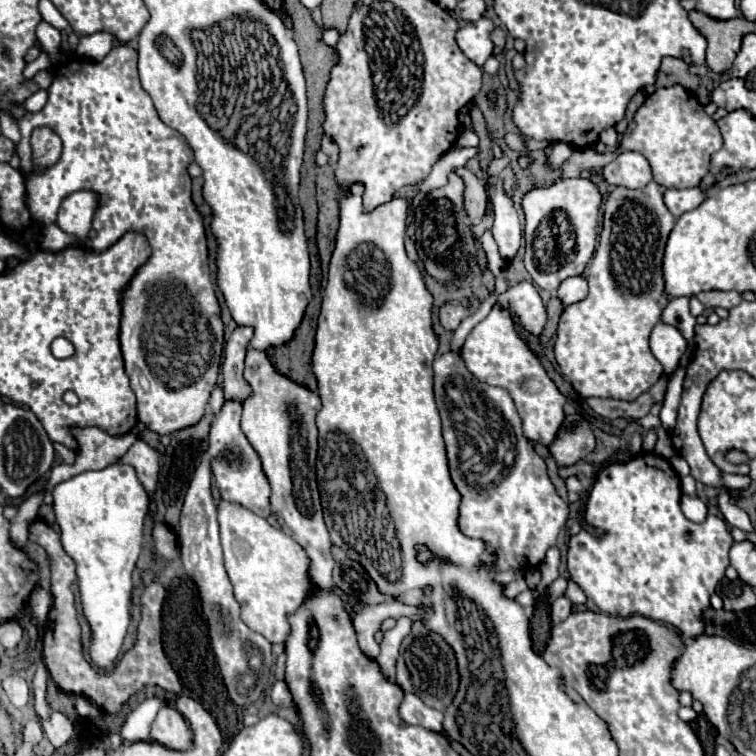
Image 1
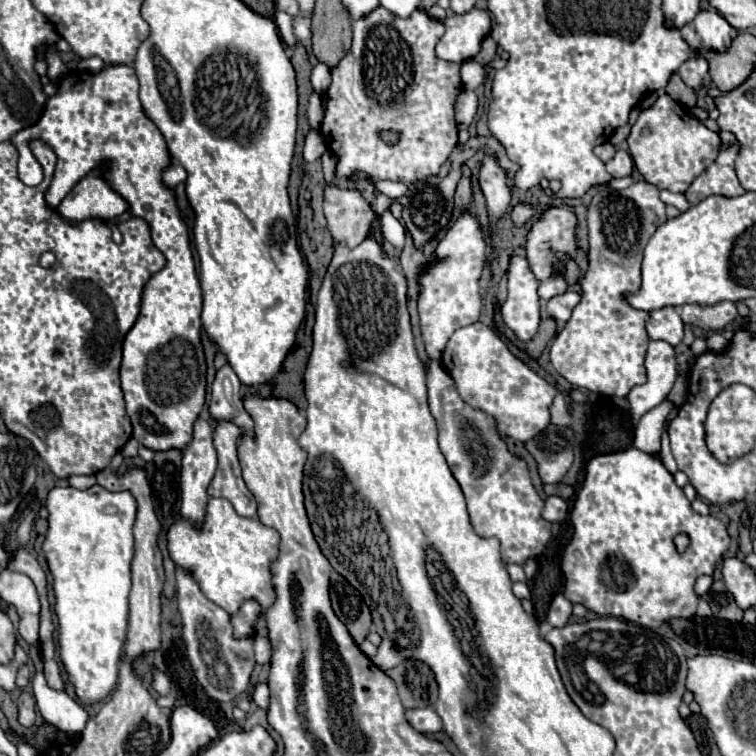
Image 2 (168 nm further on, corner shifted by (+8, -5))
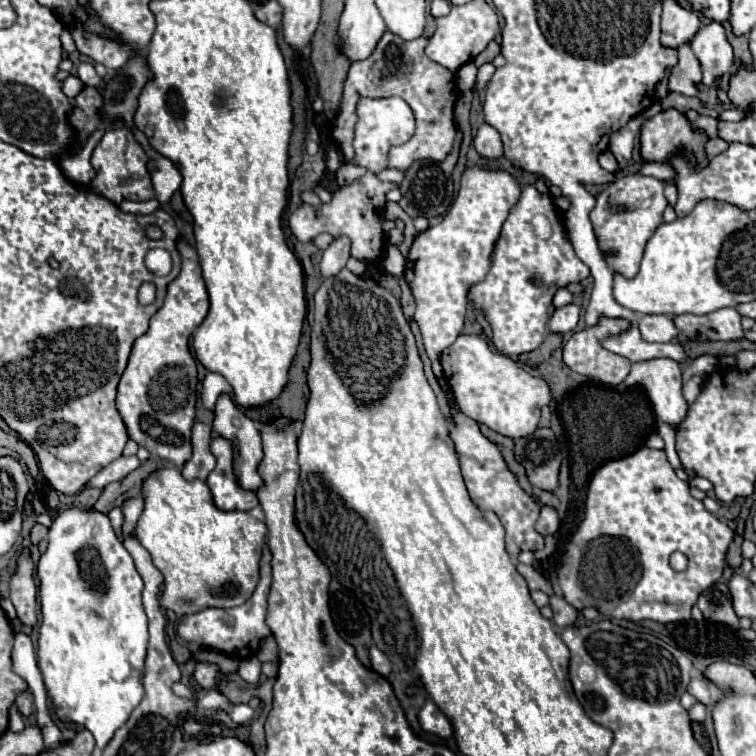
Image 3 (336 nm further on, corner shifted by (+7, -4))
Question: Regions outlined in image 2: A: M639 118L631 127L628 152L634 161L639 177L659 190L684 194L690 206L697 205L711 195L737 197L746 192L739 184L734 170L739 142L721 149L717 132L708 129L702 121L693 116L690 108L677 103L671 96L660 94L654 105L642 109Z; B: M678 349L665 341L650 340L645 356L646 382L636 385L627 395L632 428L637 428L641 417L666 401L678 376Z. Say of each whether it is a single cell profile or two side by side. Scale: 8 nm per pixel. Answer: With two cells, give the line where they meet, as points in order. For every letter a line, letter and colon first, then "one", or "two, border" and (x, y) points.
A: two, border (720, 148), (713, 162), (684, 193)
B: one

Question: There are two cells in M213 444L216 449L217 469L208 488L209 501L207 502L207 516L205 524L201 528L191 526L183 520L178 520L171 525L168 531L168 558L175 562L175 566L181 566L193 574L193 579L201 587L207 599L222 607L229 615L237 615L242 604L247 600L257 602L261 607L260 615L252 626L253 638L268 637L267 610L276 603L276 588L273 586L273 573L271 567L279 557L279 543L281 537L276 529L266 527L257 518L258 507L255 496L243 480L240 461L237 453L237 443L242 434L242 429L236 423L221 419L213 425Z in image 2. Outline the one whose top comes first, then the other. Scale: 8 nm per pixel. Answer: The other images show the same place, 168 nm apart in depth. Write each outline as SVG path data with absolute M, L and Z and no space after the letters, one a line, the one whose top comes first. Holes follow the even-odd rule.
M225 419L217 420L213 428L213 444L218 463L208 488L209 498L227 499L242 517L257 518L255 496L245 485L237 453L242 429Z
M210 498L207 502L207 516L205 524L201 528L191 526L183 520L178 520L171 525L168 531L168 558L175 562L175 566L181 566L193 574L193 579L201 587L207 599L222 607L229 615L237 615L242 604L247 600L257 602L261 607L260 615L252 626L253 638L268 637L267 610L276 603L276 588L273 586L273 573L271 567L279 557L279 543L281 537L276 529L261 524L258 518L242 517L235 511L233 504L227 499Z

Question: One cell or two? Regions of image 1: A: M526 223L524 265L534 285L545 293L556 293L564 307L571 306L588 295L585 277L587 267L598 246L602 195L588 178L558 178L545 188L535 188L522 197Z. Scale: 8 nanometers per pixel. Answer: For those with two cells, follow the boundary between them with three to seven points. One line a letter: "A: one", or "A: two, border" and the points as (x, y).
A: two, border (584, 274), (567, 277), (556, 288), (555, 292)

